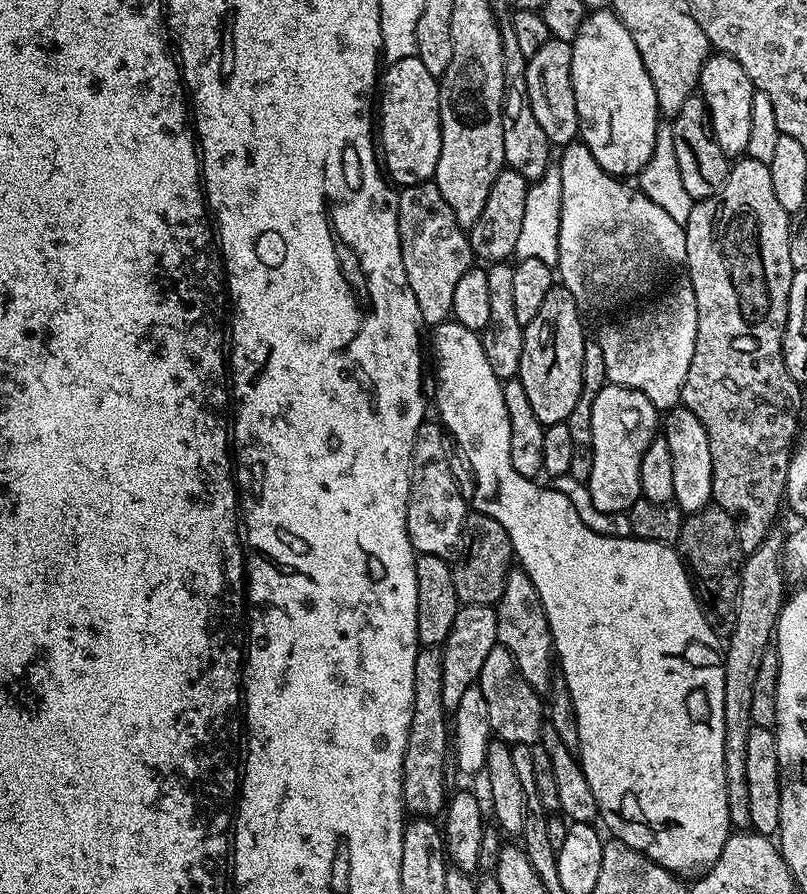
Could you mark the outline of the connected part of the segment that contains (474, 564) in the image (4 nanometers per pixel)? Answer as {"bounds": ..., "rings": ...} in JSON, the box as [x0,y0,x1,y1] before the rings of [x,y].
{"bounds":[452,510,513,605],"rings":[[[475,510],[469,511],[468,517],[464,519],[462,547],[452,564],[454,590],[461,605],[495,605],[506,586],[506,578],[513,564],[512,543],[506,530],[502,530],[494,518]]]}

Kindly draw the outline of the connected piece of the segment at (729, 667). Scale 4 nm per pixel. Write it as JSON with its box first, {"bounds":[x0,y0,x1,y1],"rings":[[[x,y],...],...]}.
{"bounds":[722,531,786,830],"rings":[[[782,531],[769,532],[764,541],[747,553],[741,570],[741,588],[738,590],[737,618],[733,633],[726,639],[728,645],[722,656],[726,690],[724,691],[724,769],[726,770],[726,806],[728,823],[733,829],[744,830],[750,825],[750,793],[746,791],[746,745],[754,726],[750,705],[754,695],[754,678],[758,678],[758,666],[762,654],[773,643],[776,620],[784,607],[786,577],[784,575],[784,542]]]}

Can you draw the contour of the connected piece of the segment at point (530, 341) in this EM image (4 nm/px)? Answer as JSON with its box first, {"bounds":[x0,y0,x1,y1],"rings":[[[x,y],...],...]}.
{"bounds":[518,282,586,426],"rings":[[[556,282],[546,294],[538,314],[534,314],[531,322],[524,325],[524,345],[518,378],[522,382],[522,390],[526,390],[526,395],[530,398],[530,407],[534,409],[538,422],[546,426],[565,423],[570,410],[574,410],[575,404],[578,403],[578,394],[582,394],[582,354],[586,333],[580,315],[582,309],[577,304],[574,294],[570,294],[570,290],[566,290],[563,284]]]}

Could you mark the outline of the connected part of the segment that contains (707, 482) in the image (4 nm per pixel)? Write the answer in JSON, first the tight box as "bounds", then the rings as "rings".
{"bounds":[662,406,713,514],"rings":[[[677,406],[667,409],[662,416],[662,439],[670,446],[670,459],[674,473],[674,503],[685,514],[702,511],[713,503],[712,455],[706,426],[689,408]]]}

